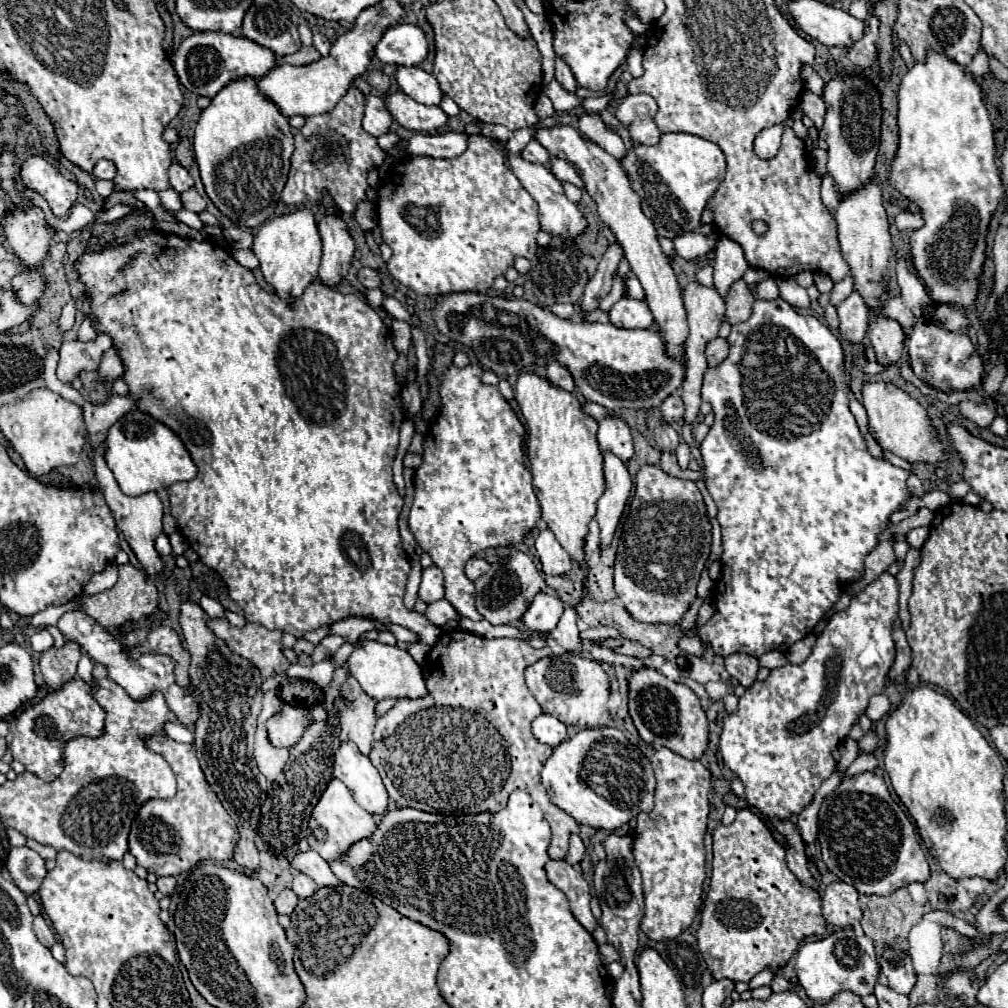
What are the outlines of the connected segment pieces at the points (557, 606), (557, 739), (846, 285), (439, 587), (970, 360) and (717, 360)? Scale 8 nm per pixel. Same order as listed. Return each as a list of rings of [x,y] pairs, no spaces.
[[[537,594],[529,604],[521,622],[527,630],[535,632],[551,632],[557,628],[557,622],[563,614],[563,604],[557,594]]]
[[[541,714],[533,720],[533,734],[543,744],[549,744],[551,748],[555,748],[567,738],[567,728],[561,720],[553,718],[551,714]]]
[[[847,276],[847,278],[843,278],[841,282],[837,282],[835,286],[833,286],[833,290],[831,290],[831,304],[839,304],[841,300],[845,300],[849,294],[853,292],[853,278],[851,276]]]
[[[429,566],[423,570],[423,578],[421,578],[421,586],[419,586],[419,598],[425,600],[427,604],[441,600],[445,594],[443,588],[443,574],[437,566]]]
[[[923,322],[913,326],[913,332],[907,338],[907,352],[909,352],[909,364],[913,372],[923,382],[927,382],[937,390],[943,390],[943,392],[967,390],[981,384],[983,360],[977,356],[975,346],[965,334],[955,334],[935,326],[933,322]]]
[[[715,338],[707,344],[707,350],[705,350],[705,358],[707,358],[707,364],[709,366],[719,366],[729,354],[729,344],[727,340],[723,338]]]

